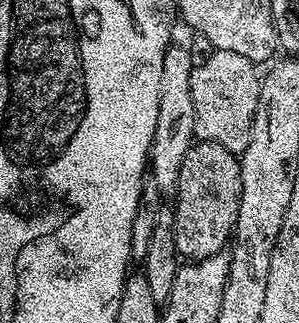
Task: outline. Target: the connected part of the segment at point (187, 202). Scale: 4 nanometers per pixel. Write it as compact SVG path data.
M195 140L191 145L188 155L184 155L184 167L180 167L180 183L178 184L178 191L176 200L178 202L172 205L174 211L174 230L176 231L176 251L179 258L185 259L187 262L203 261L205 257L211 257L217 253L223 252L231 244L234 236L234 224L238 218L240 211L240 191L242 184L240 183L240 160L232 151L228 151L228 147L220 147L220 143L212 143L211 141Z

